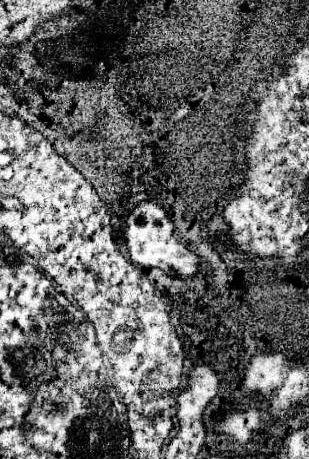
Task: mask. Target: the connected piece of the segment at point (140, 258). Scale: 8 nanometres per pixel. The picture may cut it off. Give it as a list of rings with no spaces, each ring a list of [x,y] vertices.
[[[142,202],[134,212],[128,214],[124,238],[126,238],[128,250],[130,250],[130,258],[138,266],[160,268],[162,272],[166,272],[174,278],[182,278],[182,280],[192,280],[200,272],[198,254],[194,254],[188,248],[186,238],[182,238],[174,232],[174,224],[172,224],[170,216],[164,212],[164,208],[160,208],[154,202]]]

